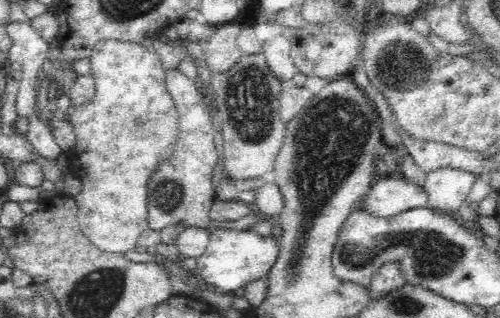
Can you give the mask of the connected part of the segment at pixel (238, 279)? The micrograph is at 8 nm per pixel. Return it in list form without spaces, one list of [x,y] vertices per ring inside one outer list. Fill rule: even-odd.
[[[216,228],[210,235],[206,252],[196,258],[195,276],[208,287],[214,287],[222,293],[239,294],[254,279],[269,273],[278,258],[278,239],[261,237],[252,229],[237,230]]]

